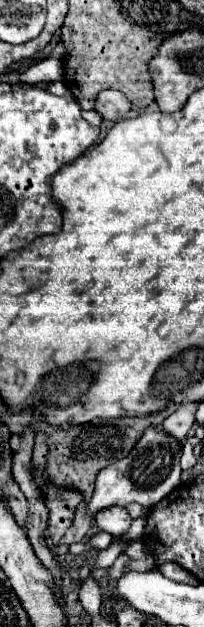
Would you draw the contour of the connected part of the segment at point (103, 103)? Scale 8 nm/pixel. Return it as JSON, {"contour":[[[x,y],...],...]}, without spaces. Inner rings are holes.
{"contour":[[[101,91],[95,99],[95,111],[107,121],[119,121],[131,111],[131,103],[119,91]]]}

